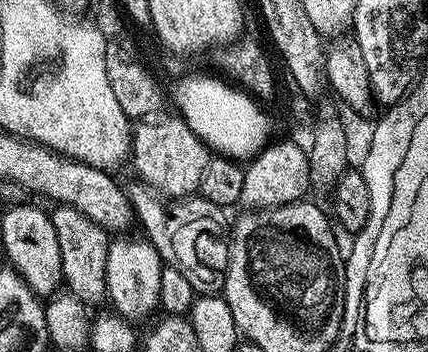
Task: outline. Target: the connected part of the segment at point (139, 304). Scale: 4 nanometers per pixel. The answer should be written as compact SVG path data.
M115 238L107 245L107 257L105 258L105 282L107 283L107 300L112 304L114 311L125 320L138 322L143 320L151 311L159 308L159 295L161 294L161 270L165 262L160 258L159 252L145 238L139 240L123 240L127 238Z

